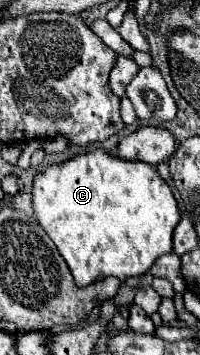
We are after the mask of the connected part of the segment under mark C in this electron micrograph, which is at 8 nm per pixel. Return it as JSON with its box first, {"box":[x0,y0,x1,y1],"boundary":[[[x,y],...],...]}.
{"box":[32,149,180,287],"boundary":[[[104,149],[80,153],[64,163],[50,163],[44,171],[38,171],[32,185],[32,207],[38,223],[54,241],[80,287],[110,275],[124,281],[126,277],[146,273],[160,255],[172,251],[172,231],[180,221],[176,199],[166,181],[160,179],[156,167],[144,161],[124,161]]]}

